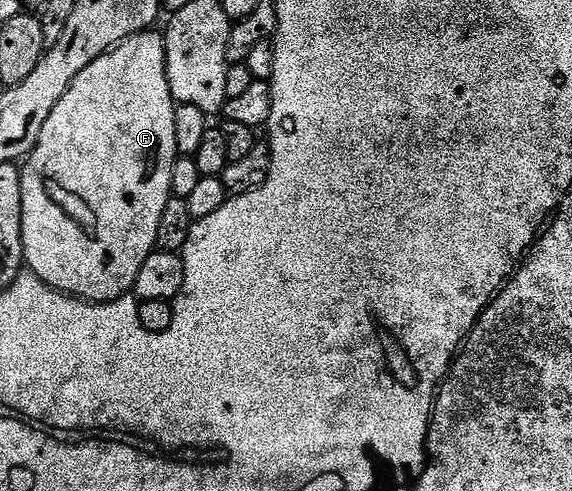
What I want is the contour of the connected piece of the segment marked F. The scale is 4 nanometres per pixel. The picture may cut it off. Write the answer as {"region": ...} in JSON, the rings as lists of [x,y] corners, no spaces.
{"region":[[[145,32],[127,38],[121,46],[115,46],[109,54],[101,56],[74,79],[62,100],[58,100],[54,112],[50,112],[50,120],[46,120],[46,128],[42,128],[38,144],[22,166],[22,244],[24,261],[31,273],[37,274],[48,286],[85,302],[116,302],[135,291],[142,264],[146,264],[148,257],[157,249],[158,224],[162,224],[162,212],[166,212],[166,204],[174,196],[172,169],[178,157],[174,140],[176,107],[166,76],[164,36],[160,32]]]}

